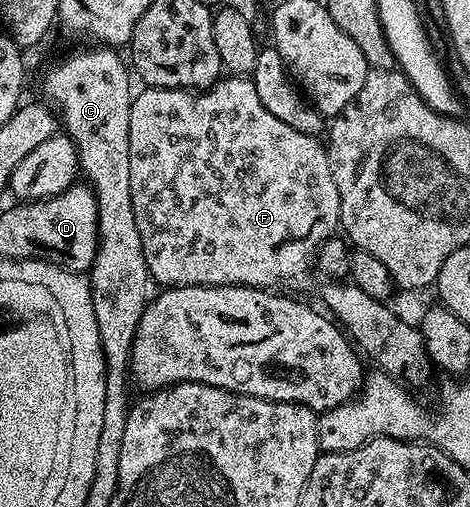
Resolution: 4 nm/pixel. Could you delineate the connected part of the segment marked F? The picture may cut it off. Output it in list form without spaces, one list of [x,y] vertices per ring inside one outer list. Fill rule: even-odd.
[[[229,75],[204,89],[184,87],[145,87],[132,96],[129,108],[129,156],[131,157],[131,205],[139,237],[143,241],[143,257],[147,261],[150,280],[166,287],[263,287],[266,289],[293,289],[315,267],[321,244],[338,230],[341,222],[339,189],[331,177],[329,152],[326,144],[316,135],[299,133],[279,117],[274,117],[259,101],[252,78]]]

